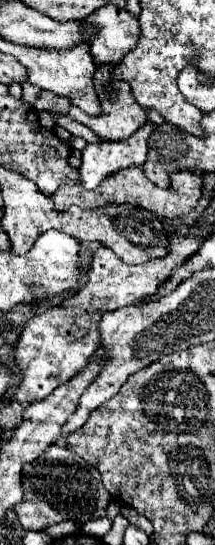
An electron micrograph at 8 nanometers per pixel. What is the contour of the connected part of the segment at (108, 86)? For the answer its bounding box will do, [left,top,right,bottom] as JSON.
[68,64,148,142]

